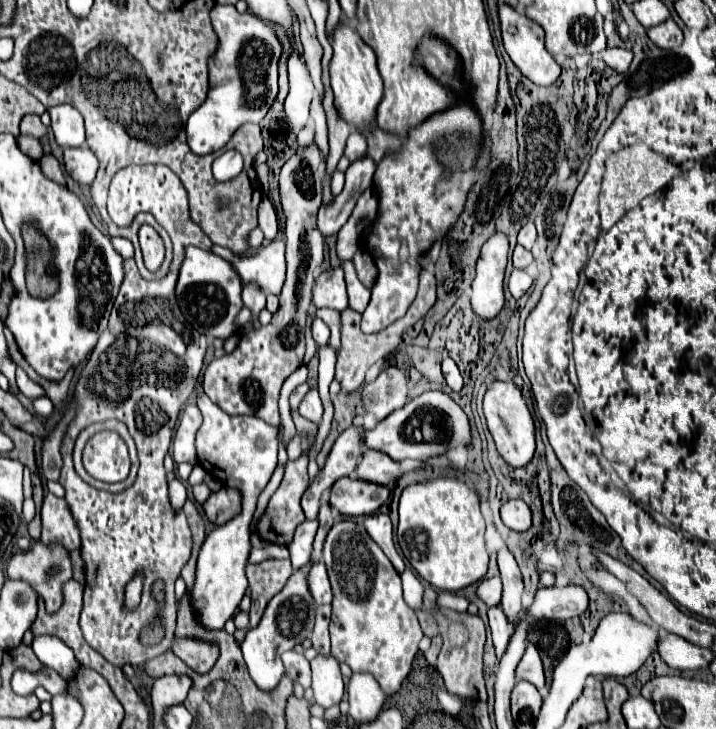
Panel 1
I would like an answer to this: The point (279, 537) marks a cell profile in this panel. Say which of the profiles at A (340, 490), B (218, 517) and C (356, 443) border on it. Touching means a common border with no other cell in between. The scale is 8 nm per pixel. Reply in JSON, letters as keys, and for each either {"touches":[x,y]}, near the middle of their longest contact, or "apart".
{"A":"apart","B":"apart","C":{"touches":[300,501]}}

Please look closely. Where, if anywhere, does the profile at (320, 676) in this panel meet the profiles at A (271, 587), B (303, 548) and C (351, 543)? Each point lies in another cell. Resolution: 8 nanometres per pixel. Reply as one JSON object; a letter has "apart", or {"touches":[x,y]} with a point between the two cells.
{"A":"apart","B":"apart","C":{"touches":[335,657]}}

